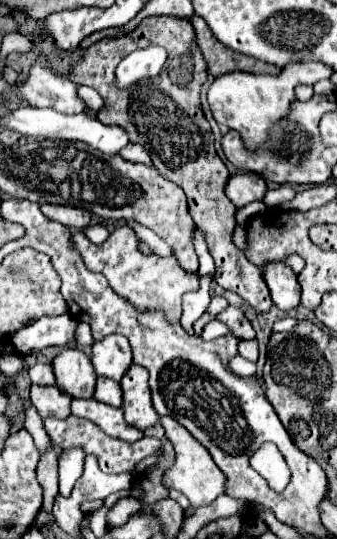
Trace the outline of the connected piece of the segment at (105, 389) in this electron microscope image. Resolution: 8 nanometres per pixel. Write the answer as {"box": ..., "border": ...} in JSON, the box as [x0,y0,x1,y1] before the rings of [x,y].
{"box":[95,377,123,407],"border":[[[97,377],[97,389],[95,389],[95,399],[101,403],[107,403],[111,407],[121,407],[123,397],[121,397],[121,387],[117,381],[109,381],[107,377]]]}

